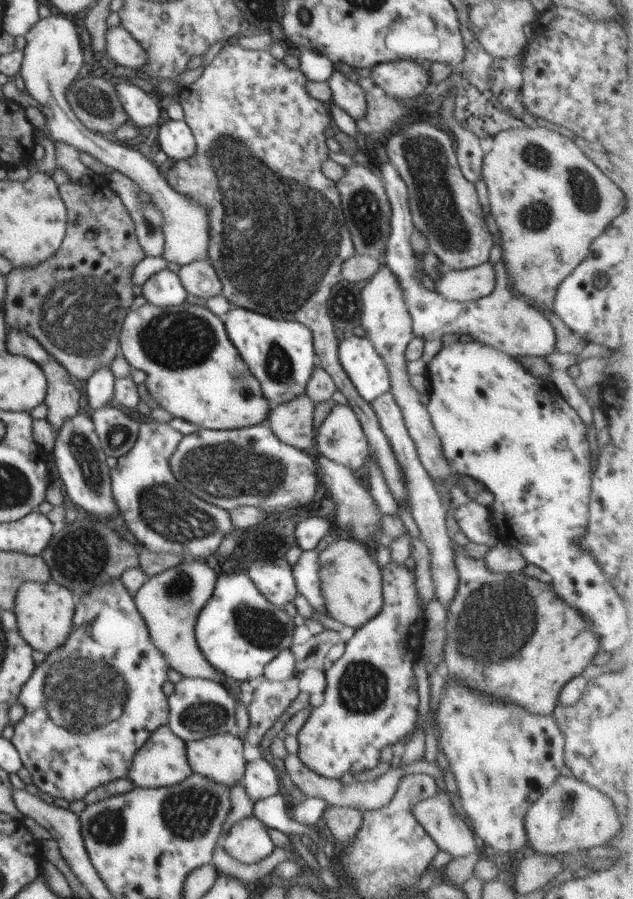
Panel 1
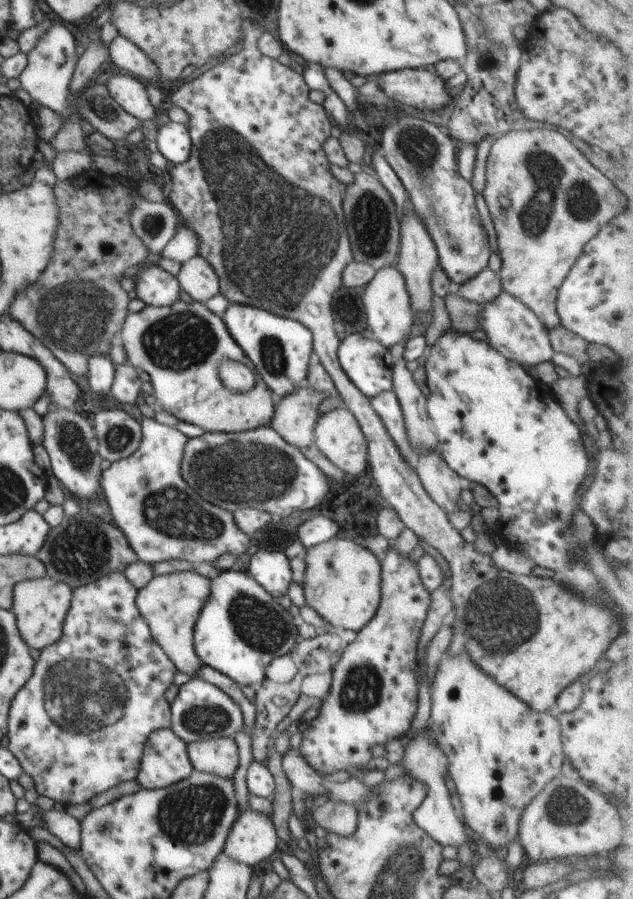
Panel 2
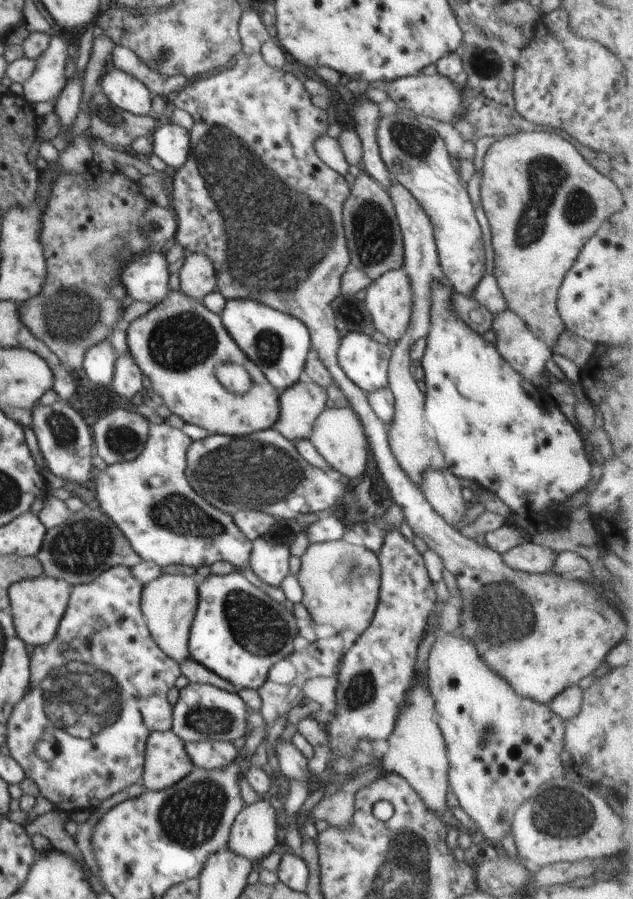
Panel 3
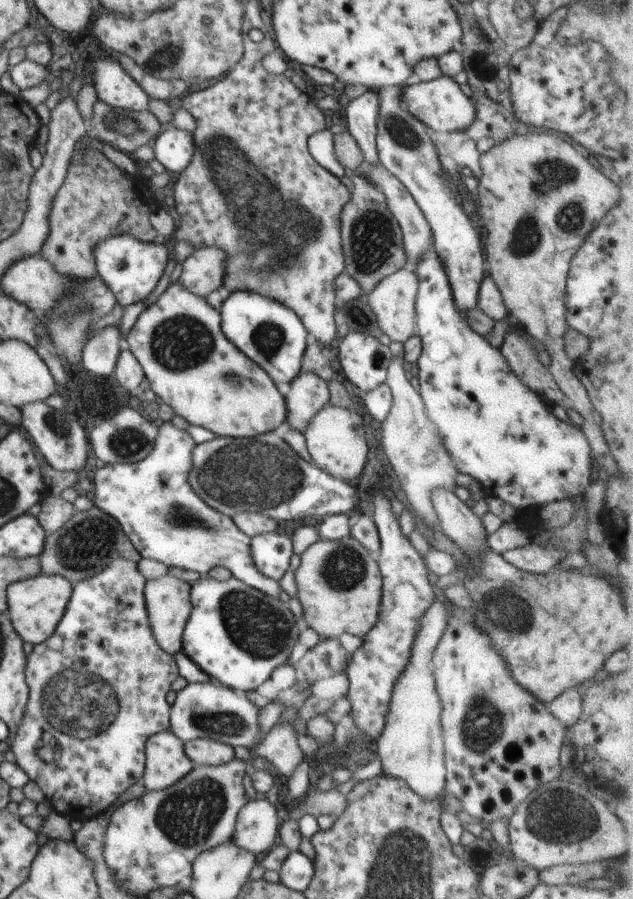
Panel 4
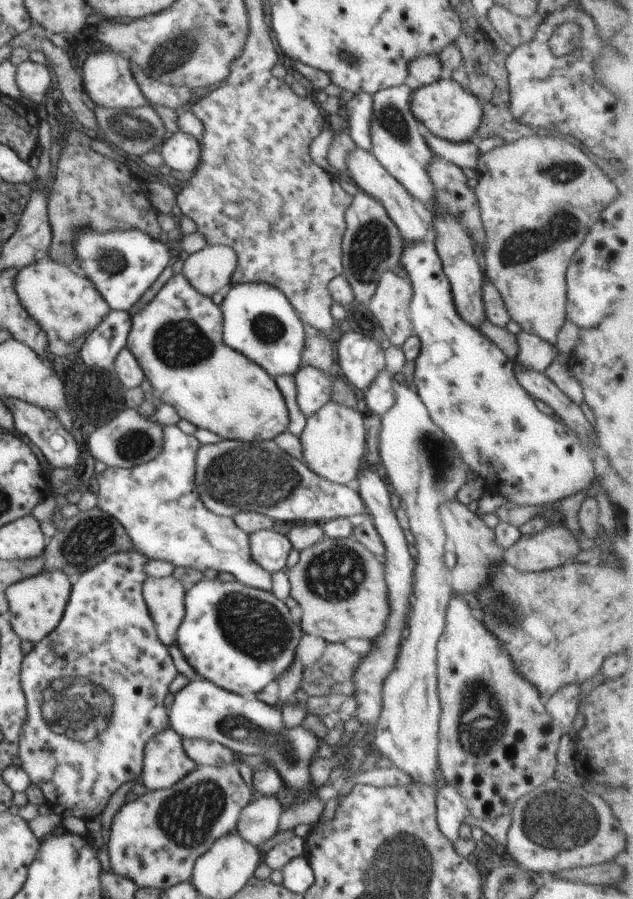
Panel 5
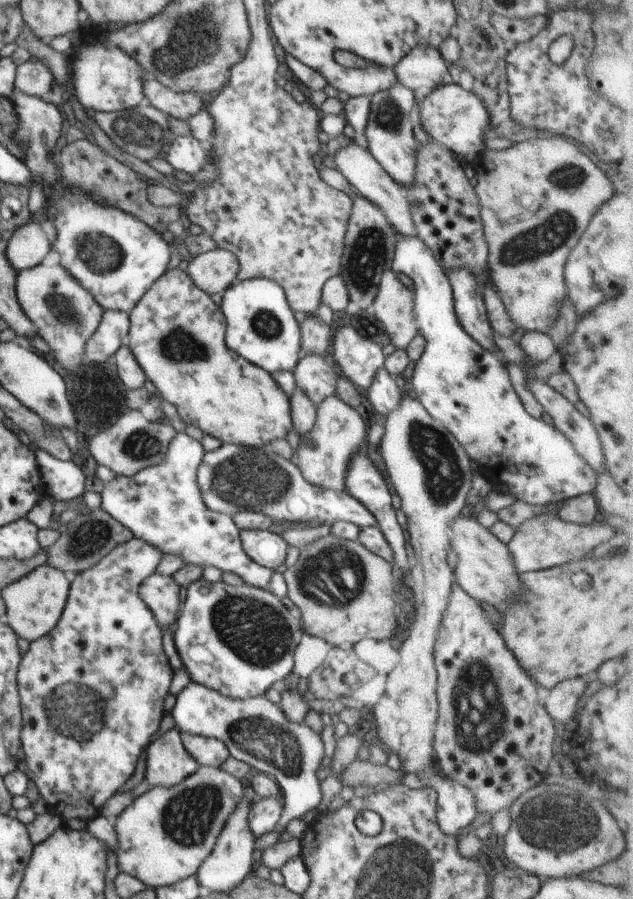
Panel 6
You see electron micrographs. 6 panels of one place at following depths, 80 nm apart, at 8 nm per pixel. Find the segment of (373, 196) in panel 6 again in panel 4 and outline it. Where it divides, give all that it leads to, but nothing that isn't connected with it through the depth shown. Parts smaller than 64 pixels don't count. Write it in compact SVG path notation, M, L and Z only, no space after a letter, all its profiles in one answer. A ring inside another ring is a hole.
M364 163L359 173L365 178L368 178L368 182L372 182L384 194L386 204L388 204L388 210L394 216L394 220L398 222L403 235L403 248L408 267L412 271L416 270L416 266L424 260L424 254L430 252L434 244L433 233L428 220L424 217L424 212L420 210L418 204L416 204L416 200L410 195L410 192L386 168L383 168L381 165L368 167Z

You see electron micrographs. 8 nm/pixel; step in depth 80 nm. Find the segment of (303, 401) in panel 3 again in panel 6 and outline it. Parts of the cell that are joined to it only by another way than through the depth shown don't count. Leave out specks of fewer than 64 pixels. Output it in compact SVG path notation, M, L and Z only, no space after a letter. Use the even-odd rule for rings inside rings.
M310 353L300 356L293 374L295 384L316 406L336 392L339 376L322 355Z

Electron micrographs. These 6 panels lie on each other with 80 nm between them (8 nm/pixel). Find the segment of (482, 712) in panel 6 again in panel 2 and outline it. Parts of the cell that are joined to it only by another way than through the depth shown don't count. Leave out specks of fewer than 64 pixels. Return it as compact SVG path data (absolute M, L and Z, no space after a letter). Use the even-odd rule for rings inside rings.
M468 652L442 656L438 670L430 679L432 714L430 727L447 761L447 775L456 786L464 824L476 833L486 847L507 847L518 838L518 828L524 808L542 792L549 781L561 774L564 760L563 733L554 713L536 712L506 688L496 684L482 672Z

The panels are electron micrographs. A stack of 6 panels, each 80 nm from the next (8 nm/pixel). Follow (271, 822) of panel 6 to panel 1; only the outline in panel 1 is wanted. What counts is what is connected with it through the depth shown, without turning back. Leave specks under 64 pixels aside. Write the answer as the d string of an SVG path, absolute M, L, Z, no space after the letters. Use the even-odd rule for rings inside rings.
M254 816L236 822L223 838L224 850L241 864L257 864L275 848L268 828Z

